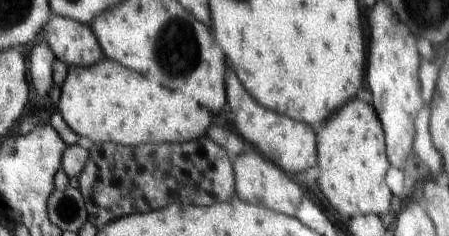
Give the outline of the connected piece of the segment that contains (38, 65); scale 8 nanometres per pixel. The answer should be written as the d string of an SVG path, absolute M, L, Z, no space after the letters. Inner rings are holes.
M35 42L30 53L30 79L32 87L40 96L48 95L54 87L52 77L52 65L54 65L55 55L52 53L48 42Z

